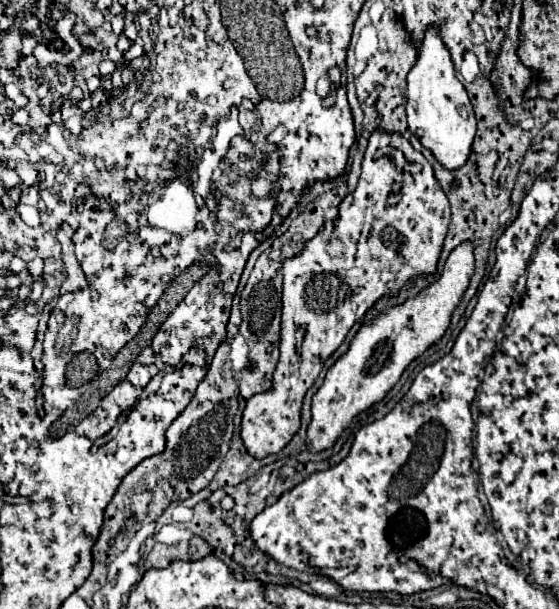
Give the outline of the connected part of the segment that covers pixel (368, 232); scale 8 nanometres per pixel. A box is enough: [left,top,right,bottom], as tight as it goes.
[242,131,450,459]

